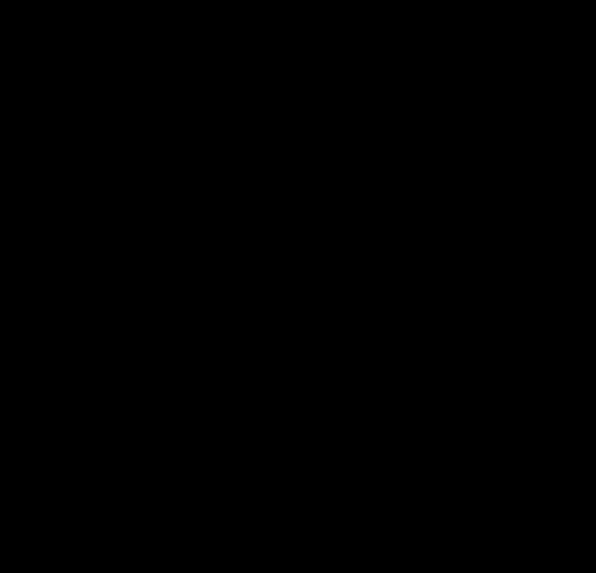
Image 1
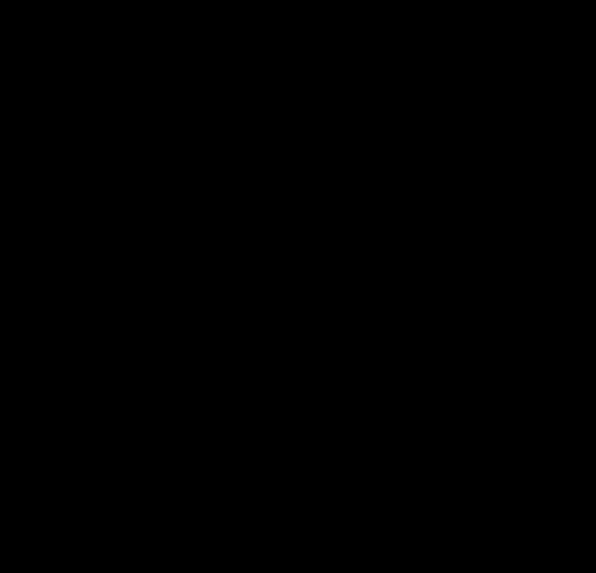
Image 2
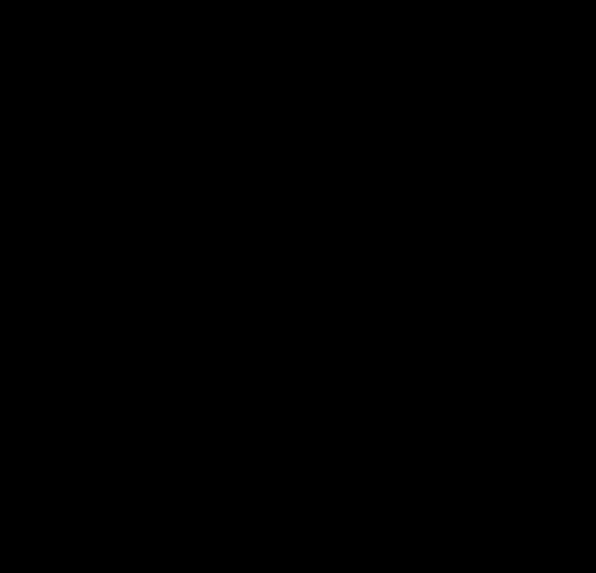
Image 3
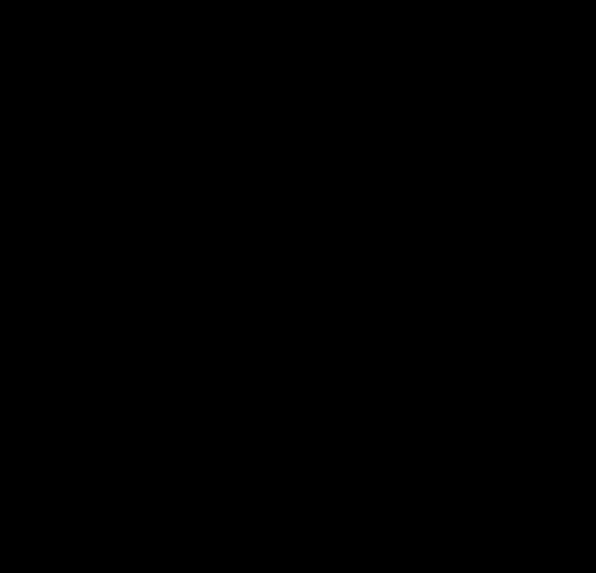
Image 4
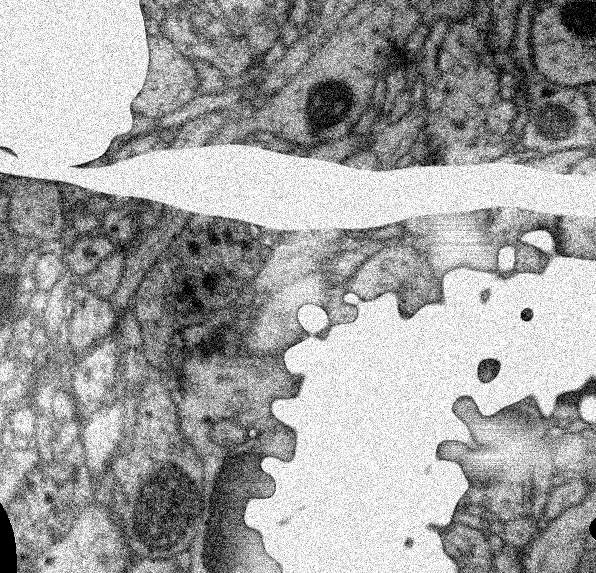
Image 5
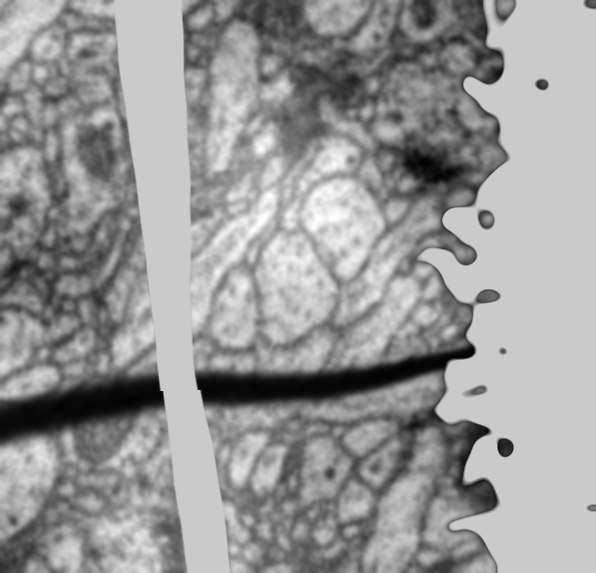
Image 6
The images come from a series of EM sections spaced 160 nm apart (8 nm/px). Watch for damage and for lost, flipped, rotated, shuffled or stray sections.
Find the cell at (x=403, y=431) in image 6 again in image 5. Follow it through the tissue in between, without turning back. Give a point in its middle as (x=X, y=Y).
(x=103, y=281)

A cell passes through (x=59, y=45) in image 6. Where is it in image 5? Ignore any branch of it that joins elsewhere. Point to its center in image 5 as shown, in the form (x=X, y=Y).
(x=567, y=494)

